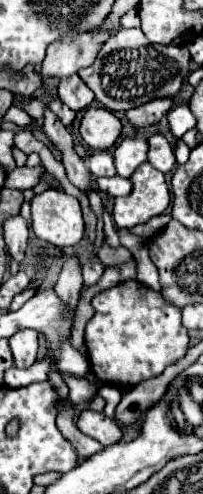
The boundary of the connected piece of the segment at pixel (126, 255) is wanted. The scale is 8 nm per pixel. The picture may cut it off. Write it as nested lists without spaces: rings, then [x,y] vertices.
[[[106,243],[102,245],[102,249],[98,251],[98,259],[104,267],[108,265],[122,265],[122,263],[130,263],[134,261],[134,255],[126,249],[126,247],[120,247],[120,249],[112,249],[108,247]]]

